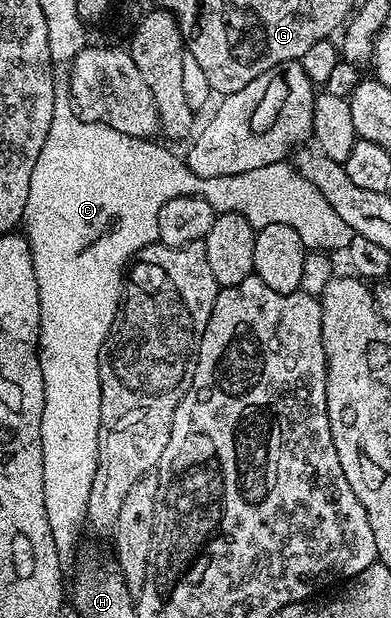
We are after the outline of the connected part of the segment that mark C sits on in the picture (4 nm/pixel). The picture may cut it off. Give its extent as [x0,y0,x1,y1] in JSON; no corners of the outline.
[23,83,353,566]

